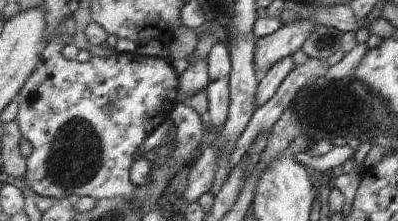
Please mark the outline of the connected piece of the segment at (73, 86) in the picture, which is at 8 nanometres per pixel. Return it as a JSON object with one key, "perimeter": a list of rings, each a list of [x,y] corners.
{"perimeter":[[[72,16],[68,19],[64,19],[64,23],[60,24],[58,28],[58,36],[54,40],[47,42],[46,48],[43,52],[43,59],[39,62],[39,67],[36,68],[36,72],[32,74],[31,78],[24,84],[22,92],[16,97],[18,103],[18,113],[16,115],[16,122],[20,126],[20,132],[22,132],[22,138],[28,140],[32,145],[32,153],[27,157],[27,171],[24,176],[26,184],[36,194],[42,197],[56,197],[57,199],[64,200],[72,194],[77,194],[79,197],[94,197],[95,199],[111,199],[112,197],[120,197],[122,199],[137,200],[137,186],[131,179],[131,166],[135,163],[134,152],[138,152],[144,144],[144,140],[150,136],[151,132],[154,132],[158,126],[164,124],[164,120],[171,118],[172,110],[177,105],[177,96],[180,88],[180,78],[174,68],[172,68],[172,59],[164,58],[148,58],[148,56],[140,56],[133,53],[118,53],[113,52],[108,57],[93,57],[86,63],[78,62],[78,60],[66,60],[62,56],[62,50],[64,46],[72,43],[72,29],[76,24]]]}

